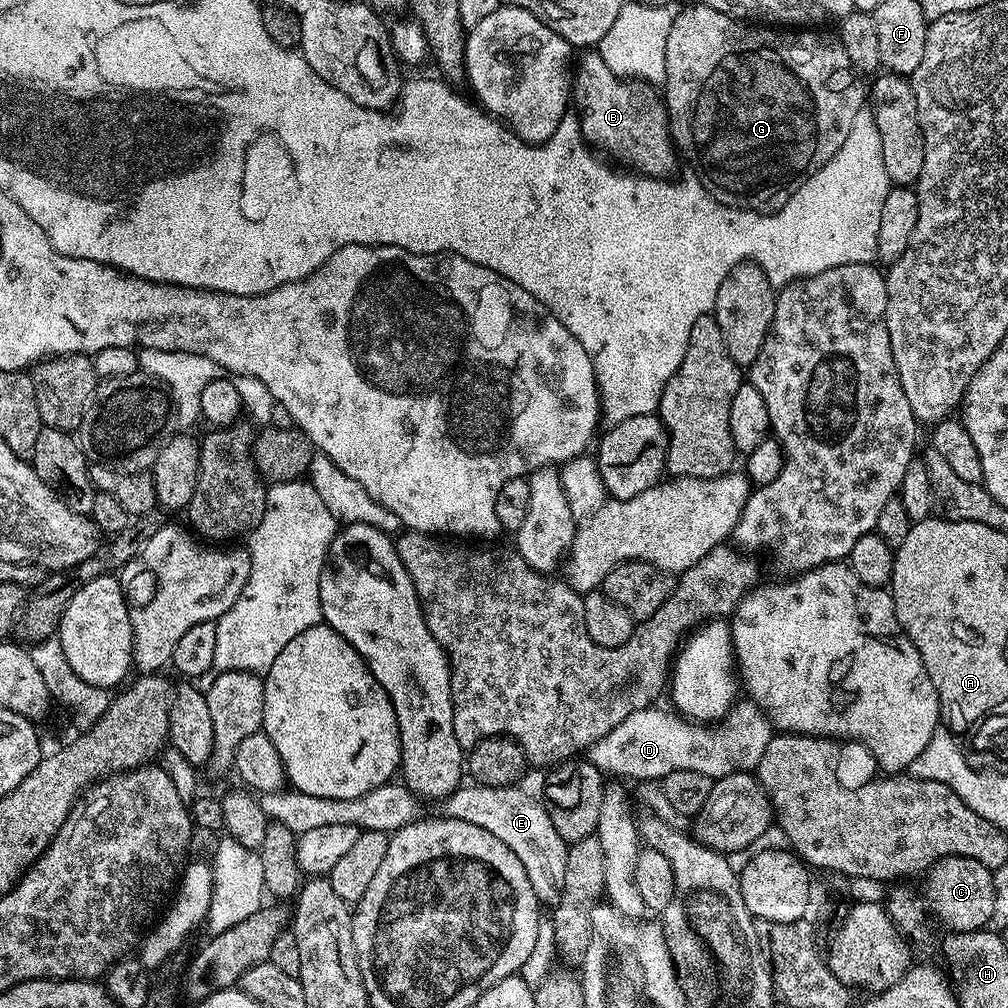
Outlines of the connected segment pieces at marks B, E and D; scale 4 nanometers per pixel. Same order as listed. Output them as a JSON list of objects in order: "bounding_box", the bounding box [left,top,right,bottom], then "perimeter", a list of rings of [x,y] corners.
[{"bounding_box":[574,50,678,177],"perimeter":[[[588,50],[581,56],[584,57],[579,57],[574,68],[574,108],[580,121],[580,135],[593,149],[601,148],[612,156],[628,155],[637,173],[671,177],[678,152],[668,127],[668,110],[657,89],[655,92],[648,82],[616,76],[599,51]]]},{"bounding_box":[450,783,569,902],"perimeter":[[[473,783],[472,788],[461,786],[452,793],[450,803],[457,817],[474,826],[482,826],[490,830],[494,838],[498,838],[522,862],[522,870],[526,870],[526,878],[530,878],[530,886],[534,886],[536,899],[541,902],[555,901],[564,888],[566,878],[566,858],[569,841],[554,830],[554,822],[550,822],[550,814],[543,799],[523,792],[520,786],[506,788],[488,788],[484,784]]]},{"bounding_box":[586,702,774,782],"perimeter":[[[751,702],[742,704],[739,705],[740,713],[738,713],[738,708],[735,714],[729,715],[723,721],[724,729],[721,732],[715,732],[712,729],[715,727],[709,726],[707,723],[681,718],[673,711],[663,712],[660,706],[643,708],[630,714],[630,718],[626,718],[626,722],[614,726],[614,730],[610,730],[610,734],[598,738],[598,742],[591,744],[586,750],[586,758],[602,773],[609,775],[612,773],[616,775],[613,776],[616,778],[629,776],[632,780],[652,780],[648,782],[659,781],[674,770],[698,770],[698,774],[706,774],[714,782],[735,772],[755,773],[758,762],[762,762],[762,754],[766,754],[766,746],[770,746],[774,729],[771,720],[765,716],[758,705]]]}]

